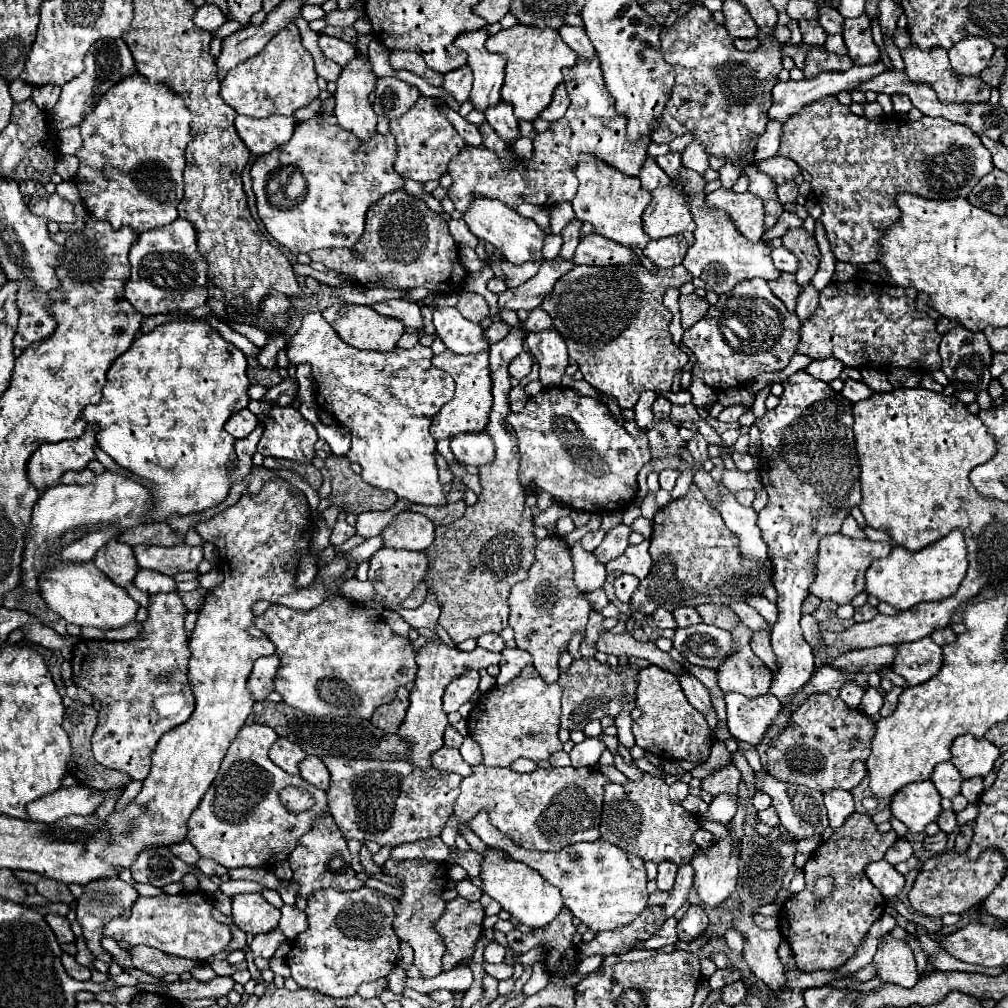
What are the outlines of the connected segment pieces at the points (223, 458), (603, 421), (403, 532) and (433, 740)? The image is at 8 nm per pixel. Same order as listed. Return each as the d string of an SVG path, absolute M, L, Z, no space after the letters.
M195 318L195 320L173 320L173 322L169 322L169 324L161 324L161 326L157 326L155 330L151 330L151 332L147 332L147 334L141 334L139 338L133 340L131 348L129 348L125 354L121 354L121 356L111 364L111 368L107 370L107 384L105 384L105 388L103 388L103 400L101 400L99 404L95 404L95 406L87 406L87 408L83 410L83 418L85 418L87 422L99 424L97 444L99 444L99 448L101 448L103 452L107 452L121 468L125 468L125 470L133 472L135 476L147 480L147 484L153 488L153 494L155 494L155 498L157 498L157 502L159 502L157 508L155 508L153 520L165 522L165 518L169 518L171 512L175 512L175 514L195 514L195 512L203 512L203 510L207 510L207 508L219 506L219 504L227 498L227 492L229 492L229 488L231 488L229 468L231 468L231 464L233 464L233 460L235 460L235 452L233 452L233 442L235 442L235 438L233 438L229 432L225 432L223 426L225 426L225 422L229 420L229 416L231 416L233 412L239 412L239 410L247 408L247 404L249 404L249 400L251 400L249 394L247 394L249 386L251 386L251 382L249 382L249 378L247 378L247 358L245 358L245 354L243 354L239 348L235 348L231 342L227 342L227 340L225 340L217 330L213 330L203 318L199 318L199 320L197 320L197 318Z
M565 386L543 388L537 396L529 398L527 406L519 414L509 414L507 424L519 438L519 482L525 490L545 490L559 504L589 514L619 512L629 506L633 494L637 494L637 472L651 460L647 450L647 438L633 438L607 410L607 406L591 396L581 396Z
M401 512L383 530L385 546L405 550L425 550L435 540L435 526L419 512Z
M429 640L419 652L417 652L417 678L409 696L409 708L405 714L403 724L399 726L399 738L403 738L403 742L407 744L407 760L421 770L429 770L431 768L431 754L435 750L439 750L443 746L443 732L447 728L447 714L441 708L441 698L443 692L447 688L447 684L461 676L467 670L481 670L487 668L491 664L499 664L501 654L495 652L487 652L483 648L475 648L473 652L461 652L459 648L447 646L441 640Z

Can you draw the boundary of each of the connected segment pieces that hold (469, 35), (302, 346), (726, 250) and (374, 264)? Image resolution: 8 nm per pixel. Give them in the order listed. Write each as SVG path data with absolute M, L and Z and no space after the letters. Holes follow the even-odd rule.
M487 26L473 32L463 32L455 38L455 46L465 50L469 56L469 66L473 70L473 90L471 102L477 110L487 110L501 100L501 86L503 86L503 70L505 70L505 56L493 54L485 48L485 40L489 36Z
M311 312L305 314L301 330L289 342L287 356L295 364L309 362L313 366L317 404L351 432L353 444L347 460L361 464L367 484L393 490L399 498L415 504L447 504L437 478L435 438L429 434L429 426L443 404L453 398L455 382L431 364L431 348L417 344L411 350L357 350L339 338L321 312ZM309 354L315 356L309 358Z
M681 168L681 178L675 180L687 190L687 202L691 216L697 224L695 228L695 244L687 250L683 258L683 266L693 274L693 286L711 290L715 294L725 294L735 288L735 284L751 278L763 278L763 280L777 280L781 276L781 270L775 268L771 260L773 246L769 242L749 242L743 238L743 234L735 228L733 220L727 218L723 210L713 210L705 204L705 180L701 174L695 174L693 170Z
M405 190L391 192L385 198L381 198L377 204L373 204L367 212L367 222L365 222L365 232L355 244L355 248L323 248L323 250L313 250L309 252L309 258L313 262L321 262L327 266L327 270L343 272L351 278L355 278L361 286L365 288L403 288L411 290L417 286L425 286L429 290L435 290L439 294L447 292L457 292L461 290L463 278L467 272L459 264L459 250L449 234L447 222L433 210L427 208L427 204L419 196L411 196Z

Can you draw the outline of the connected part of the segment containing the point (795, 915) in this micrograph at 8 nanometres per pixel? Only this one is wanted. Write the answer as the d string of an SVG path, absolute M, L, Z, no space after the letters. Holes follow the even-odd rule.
M851 814L845 824L833 832L811 856L803 868L807 886L803 892L793 894L779 912L779 932L789 942L793 958L799 970L837 970L859 948L867 936L871 924L879 920L887 908L887 900L865 876L865 866L881 860L889 846L897 840L897 834L889 830L881 834L869 814ZM821 876L833 878L833 892L827 898L815 898L813 886Z

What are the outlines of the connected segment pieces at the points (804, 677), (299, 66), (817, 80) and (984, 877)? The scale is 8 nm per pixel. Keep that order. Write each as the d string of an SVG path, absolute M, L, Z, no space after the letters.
M805 370L789 376L783 382L783 388L785 392L779 406L765 412L755 422L763 440L759 476L769 496L767 506L759 512L757 526L767 544L769 560L773 564L773 586L779 594L779 620L771 630L777 674L773 676L769 694L779 698L785 714L791 714L797 710L797 704L791 704L791 696L807 684L815 670L813 650L805 642L799 626L801 604L809 594L809 584L815 576L813 558L817 556L821 536L841 530L851 508L861 502L861 494L851 402L831 390L827 382L809 376Z
M295 24L287 26L281 34L257 54L231 68L221 80L221 98L237 112L251 118L267 118L271 114L293 116L301 106L307 106L319 96L317 72L311 54L303 48Z
M875 62L875 64L869 64L869 66L853 66L851 70L847 70L845 74L819 74L811 80L801 80L801 82L793 82L793 80L787 80L787 82L777 82L775 88L773 88L773 104L771 108L767 110L767 116L769 120L779 120L779 122L787 122L791 116L799 114L803 106L807 104L813 104L813 102L819 102L821 98L825 96L835 96L843 90L853 90L853 86L859 86L859 82L865 82L867 78L875 78L877 74L885 72L885 64L883 62Z
M951 848L937 856L931 856L921 866L917 880L909 892L909 902L917 912L925 916L941 918L947 912L961 914L973 906L979 906L1003 880L1005 870L1007 870L1007 860L997 848L987 848L975 860L971 860L965 852L957 854L955 848Z

